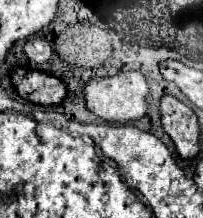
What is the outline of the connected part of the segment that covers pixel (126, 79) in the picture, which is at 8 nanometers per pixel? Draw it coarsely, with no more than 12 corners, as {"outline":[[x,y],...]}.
{"outline":[[137,72],[91,80],[87,108],[107,122],[147,114],[149,84]]}

